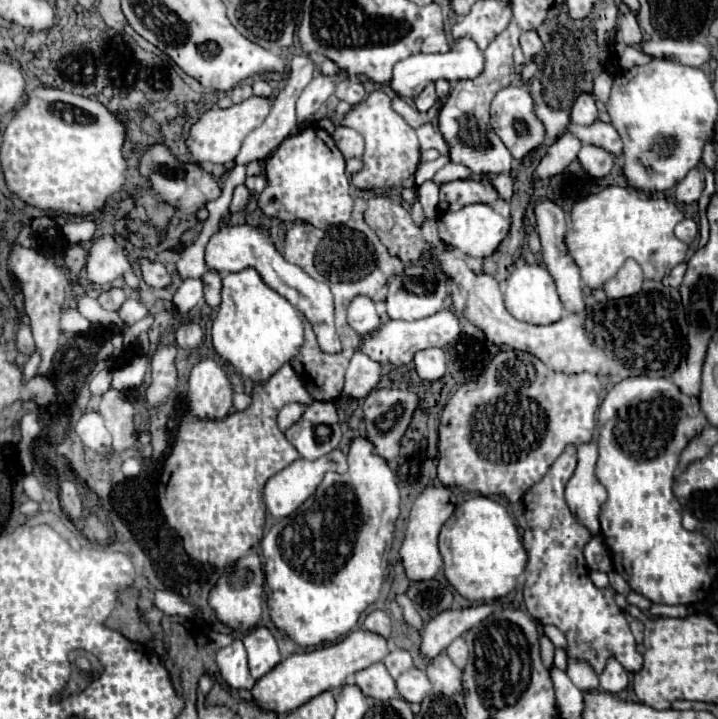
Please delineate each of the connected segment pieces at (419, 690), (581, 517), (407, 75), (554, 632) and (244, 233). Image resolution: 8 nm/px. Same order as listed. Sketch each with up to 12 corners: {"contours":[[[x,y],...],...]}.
{"contours":[[[411,668],[395,680],[397,694],[421,702],[431,690],[425,672]],[[577,448],[579,462],[565,500],[579,524],[599,534],[607,492],[595,476],[599,448]],[[469,38],[445,54],[419,54],[395,66],[391,86],[417,96],[427,82],[471,80],[483,52]],[[555,626],[543,631],[556,647],[567,646],[565,635]],[[219,228],[205,248],[211,270],[255,268],[339,354],[333,294],[287,262],[265,228]]]}

